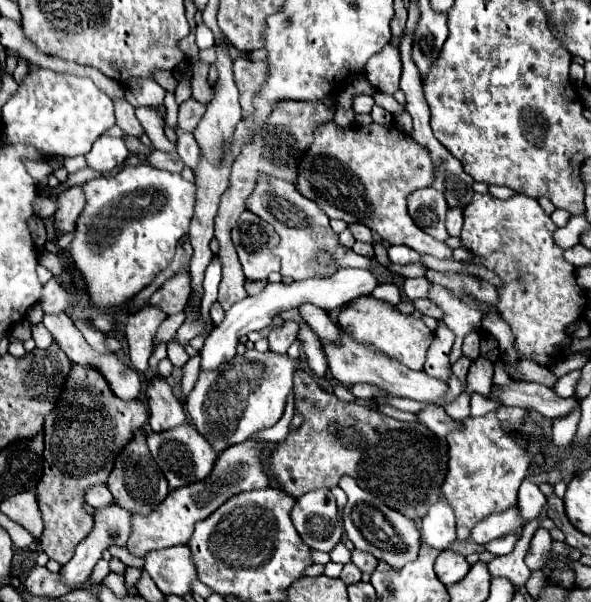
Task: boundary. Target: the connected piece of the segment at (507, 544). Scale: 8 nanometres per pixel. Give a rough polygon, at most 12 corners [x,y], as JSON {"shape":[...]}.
{"shape":[[515,534],[485,544],[485,550],[503,556],[513,550]]}

